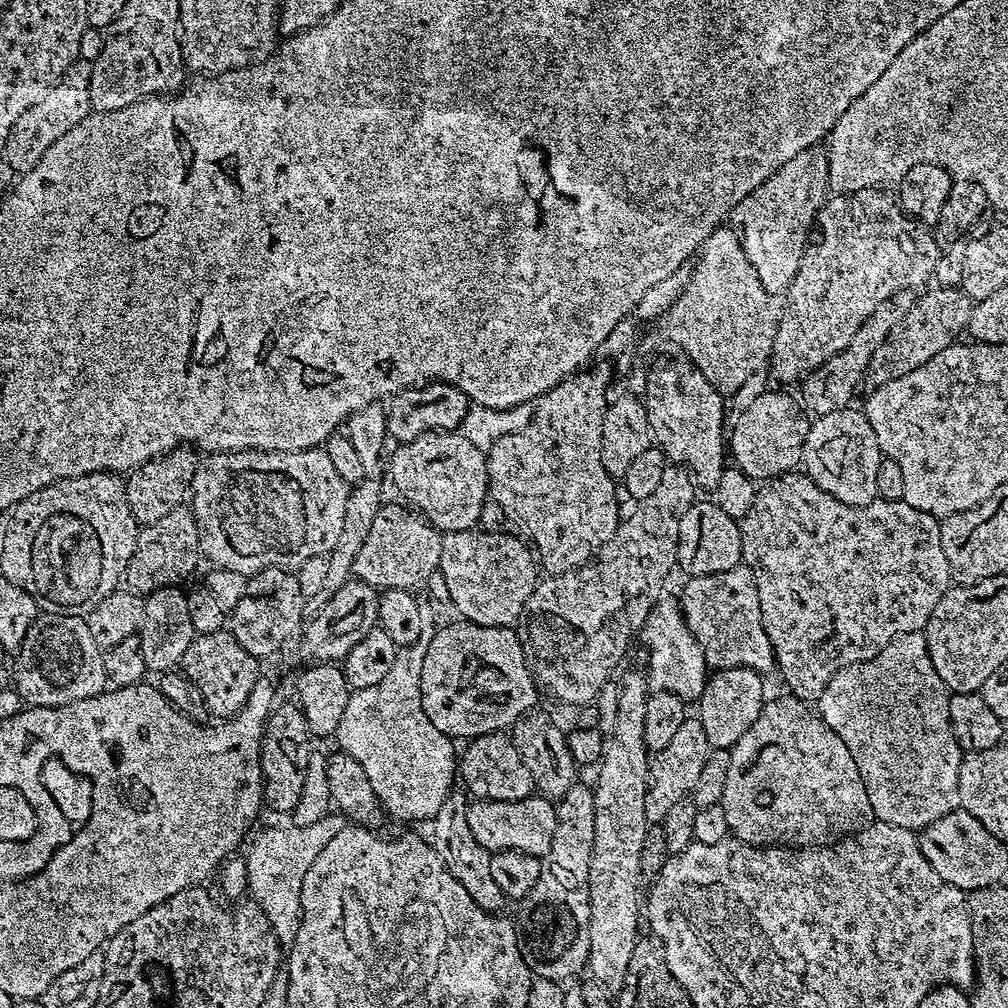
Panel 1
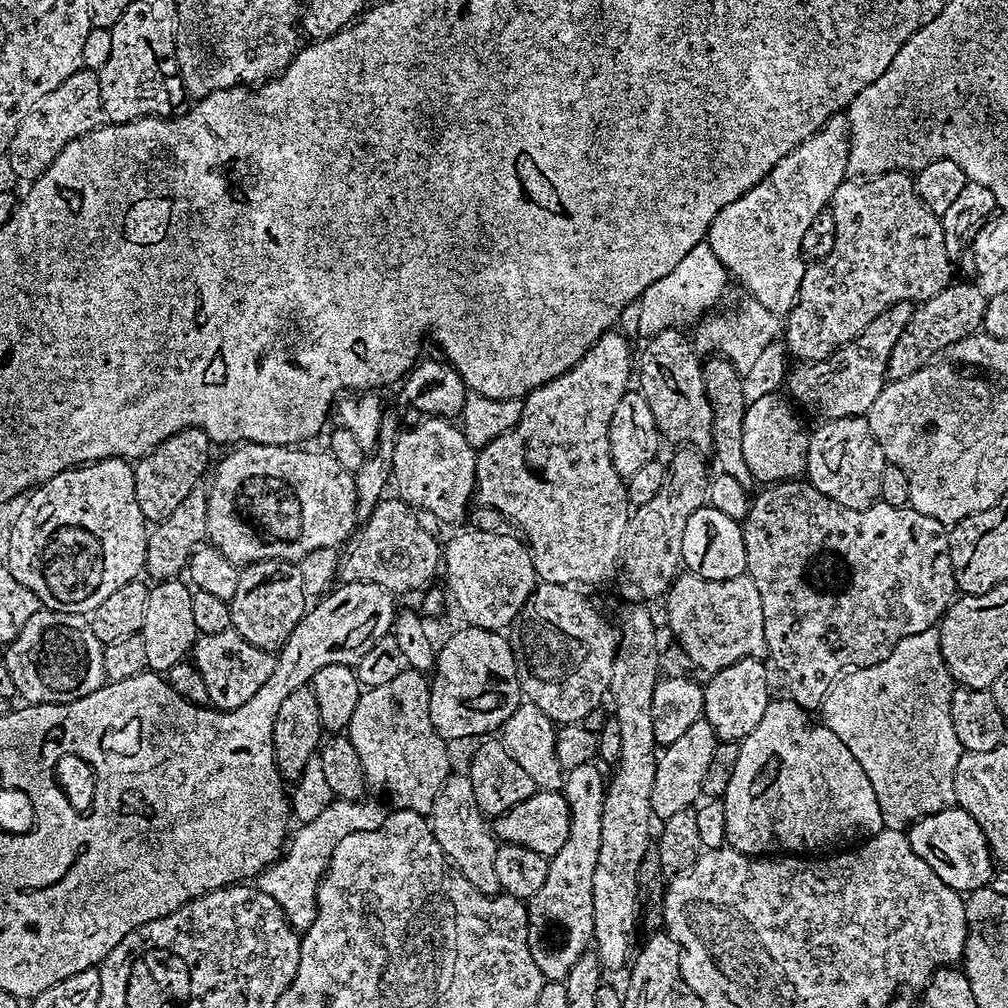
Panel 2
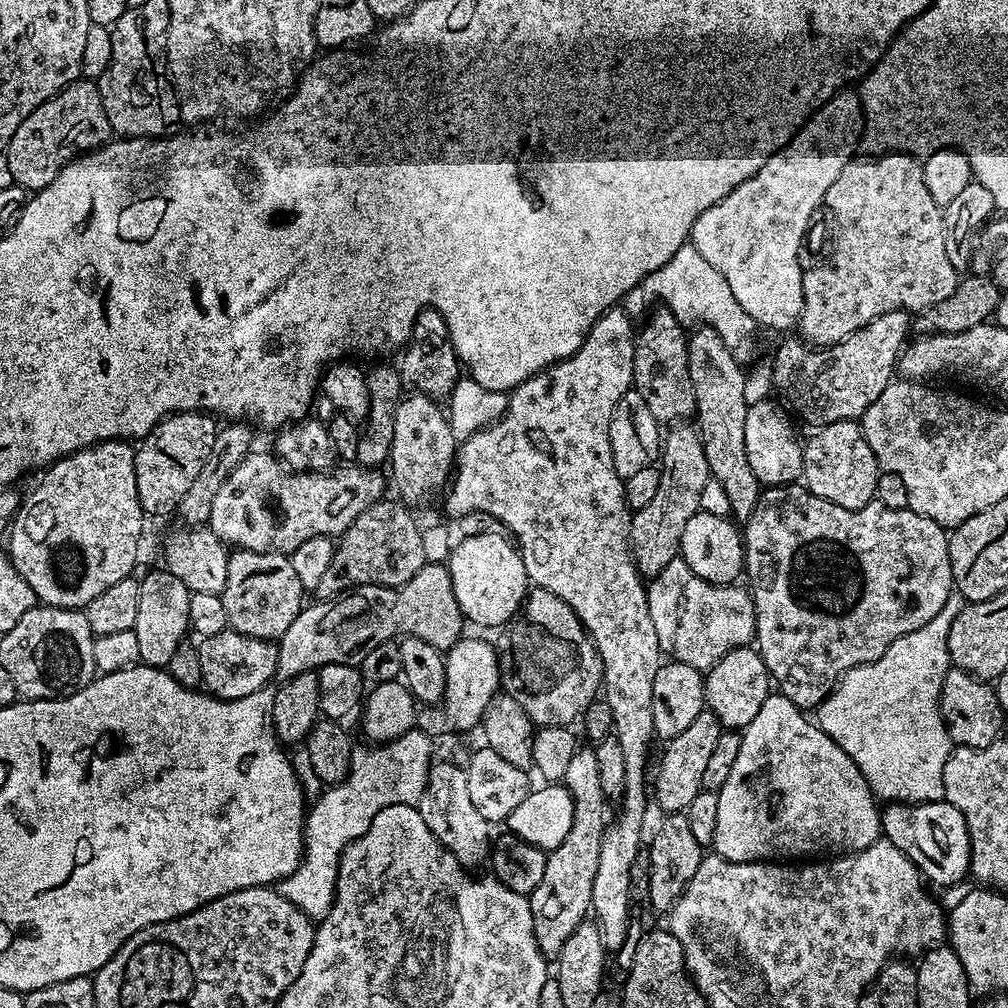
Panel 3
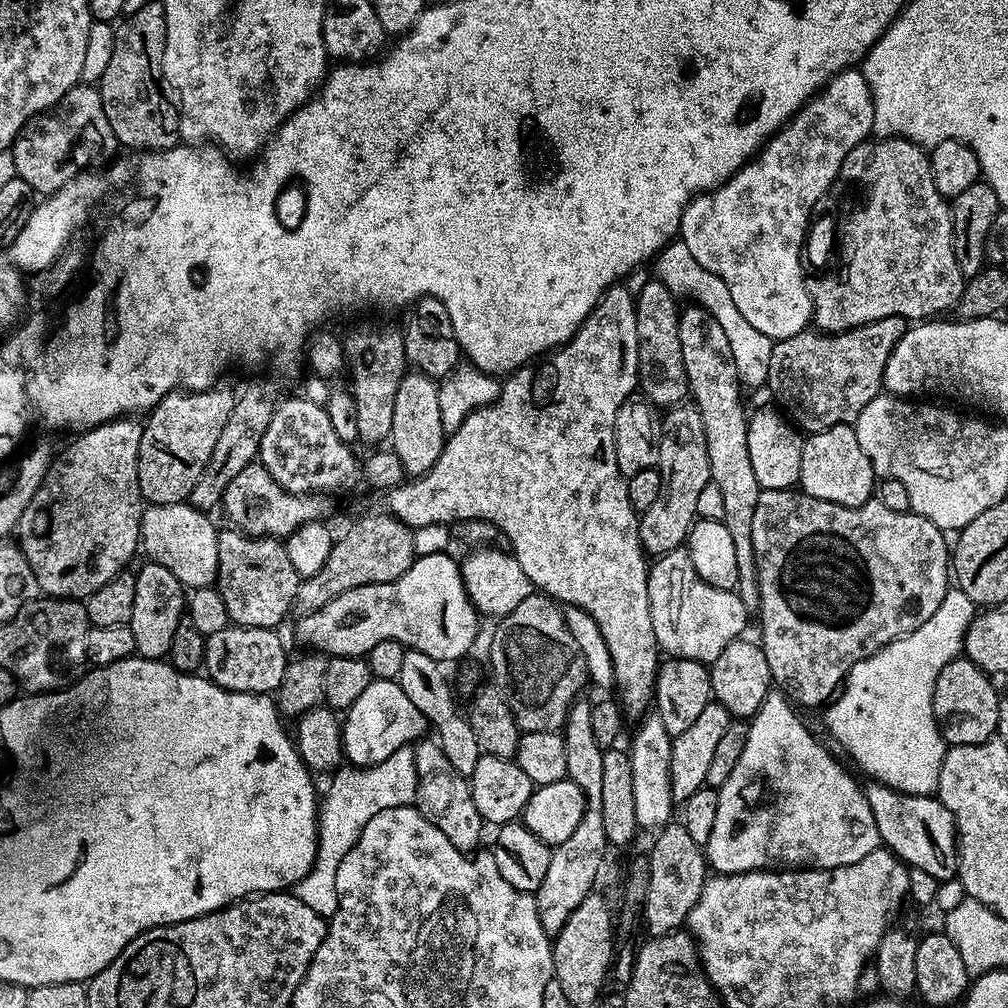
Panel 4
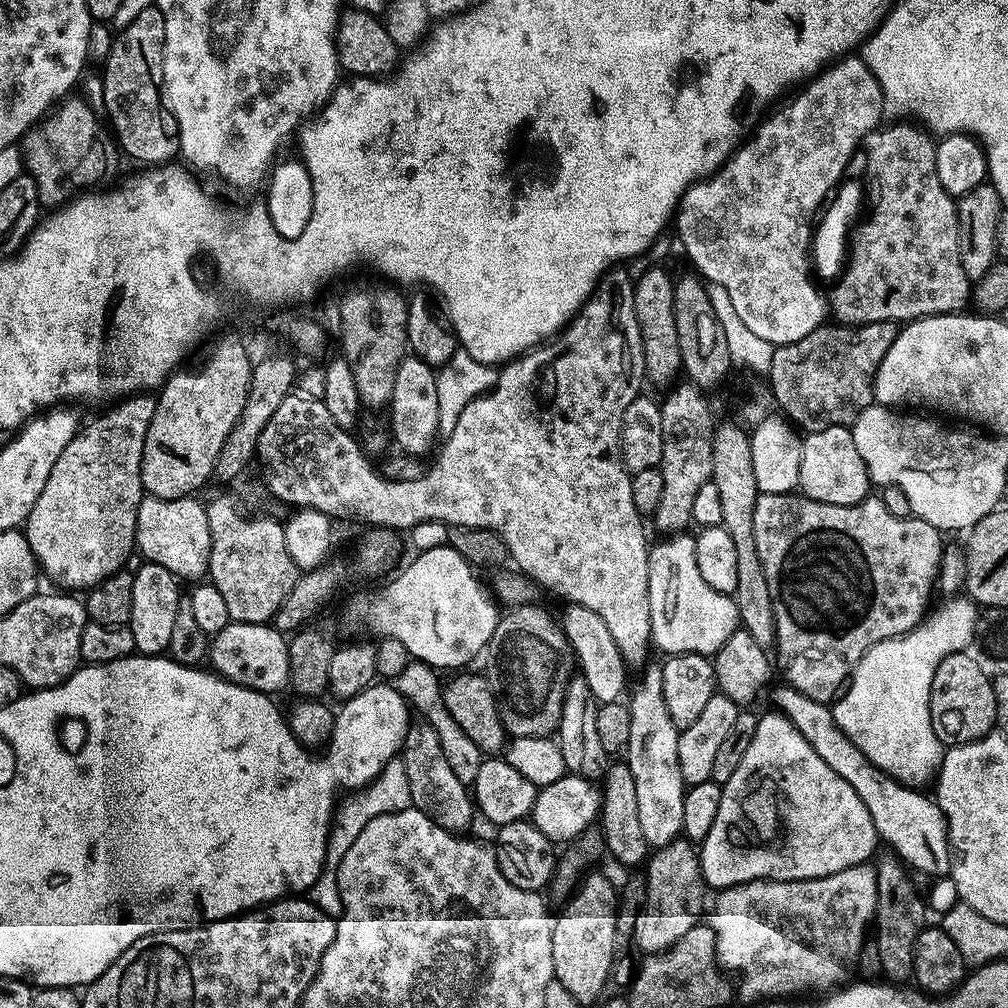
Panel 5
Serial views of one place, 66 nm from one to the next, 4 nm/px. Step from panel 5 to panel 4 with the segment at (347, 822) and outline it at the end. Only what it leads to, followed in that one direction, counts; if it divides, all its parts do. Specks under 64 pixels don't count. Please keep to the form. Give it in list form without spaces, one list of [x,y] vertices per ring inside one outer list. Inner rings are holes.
[[[405,746],[377,764],[341,767],[331,780],[328,793],[325,796],[323,793],[318,804],[316,861],[306,878],[299,880],[294,889],[294,895],[299,900],[306,902],[306,906],[310,906],[314,914],[325,918],[332,917],[338,910],[338,866],[342,866],[342,858],[346,858],[346,854],[358,842],[366,822],[370,822],[374,814],[382,814],[382,810],[407,808],[415,801],[418,783],[416,753],[411,747]]]

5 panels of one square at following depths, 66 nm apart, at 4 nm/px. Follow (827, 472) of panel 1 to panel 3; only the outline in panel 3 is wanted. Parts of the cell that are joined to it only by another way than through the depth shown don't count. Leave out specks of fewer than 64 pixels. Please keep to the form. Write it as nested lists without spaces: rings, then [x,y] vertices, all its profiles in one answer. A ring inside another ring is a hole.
[[[839,420],[833,424],[825,424],[812,436],[812,441],[804,444],[803,483],[818,498],[826,498],[826,502],[834,502],[834,506],[846,506],[846,510],[858,510],[862,506],[873,503],[881,474],[880,463],[874,458],[874,450],[864,437],[863,427],[855,420]]]

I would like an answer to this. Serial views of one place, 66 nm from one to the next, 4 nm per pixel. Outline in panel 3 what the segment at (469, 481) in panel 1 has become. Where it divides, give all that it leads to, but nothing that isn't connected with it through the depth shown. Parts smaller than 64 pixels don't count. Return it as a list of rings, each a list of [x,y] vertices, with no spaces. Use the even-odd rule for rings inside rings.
[[[405,395],[394,414],[394,446],[390,457],[390,469],[396,488],[401,492],[399,495],[408,502],[434,495],[449,483],[457,460],[458,437],[448,425],[445,409],[428,396]]]

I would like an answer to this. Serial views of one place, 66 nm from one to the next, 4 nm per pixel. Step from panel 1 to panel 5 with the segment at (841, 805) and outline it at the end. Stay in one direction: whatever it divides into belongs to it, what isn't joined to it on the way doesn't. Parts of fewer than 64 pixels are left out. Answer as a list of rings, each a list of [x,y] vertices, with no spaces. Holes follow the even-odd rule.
[[[771,710],[765,716],[761,715],[756,722],[754,738],[742,754],[742,762],[738,762],[738,770],[730,774],[730,778],[722,785],[722,802],[718,805],[718,815],[714,817],[714,826],[710,826],[710,834],[699,845],[698,853],[700,857],[700,874],[703,883],[709,889],[719,890],[722,888],[733,888],[735,884],[745,884],[751,880],[809,880],[814,878],[812,872],[816,872],[816,848],[812,848],[812,840],[816,840],[816,751],[802,734],[790,721],[788,721],[779,711]]]

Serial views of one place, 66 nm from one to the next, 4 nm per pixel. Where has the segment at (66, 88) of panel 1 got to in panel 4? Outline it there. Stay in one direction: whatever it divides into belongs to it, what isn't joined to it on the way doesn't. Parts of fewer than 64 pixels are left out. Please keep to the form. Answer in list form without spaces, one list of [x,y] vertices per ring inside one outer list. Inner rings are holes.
[[[87,82],[75,84],[53,108],[48,109],[47,112],[39,112],[38,115],[24,123],[24,128],[16,135],[16,141],[13,142],[10,151],[14,158],[14,170],[19,180],[29,184],[33,193],[41,197],[57,192],[59,188],[66,186],[66,182],[70,182],[85,170],[111,161],[117,155],[118,145],[116,135],[110,130],[106,110],[102,110],[99,87],[92,85],[91,88]]]

